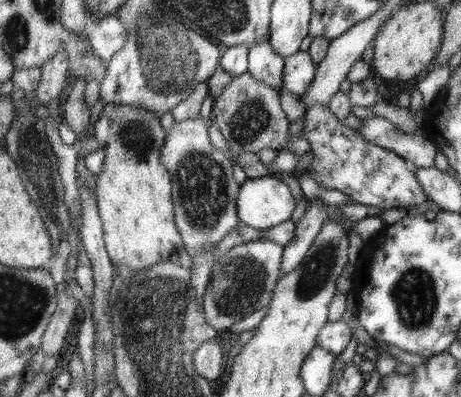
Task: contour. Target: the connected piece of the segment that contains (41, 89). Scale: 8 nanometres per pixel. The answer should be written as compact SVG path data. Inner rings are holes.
M59 51L55 53L55 57L40 67L41 80L36 92L37 101L45 105L50 102L50 99L60 97L62 89L65 88L66 79L71 76L69 66L67 53Z

